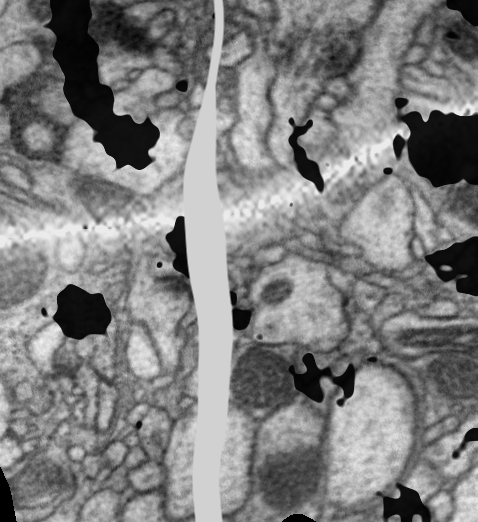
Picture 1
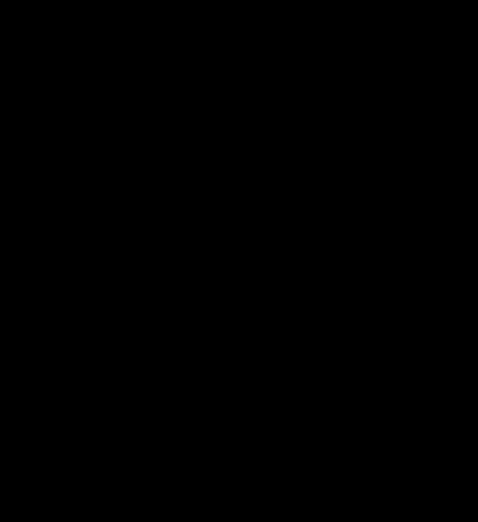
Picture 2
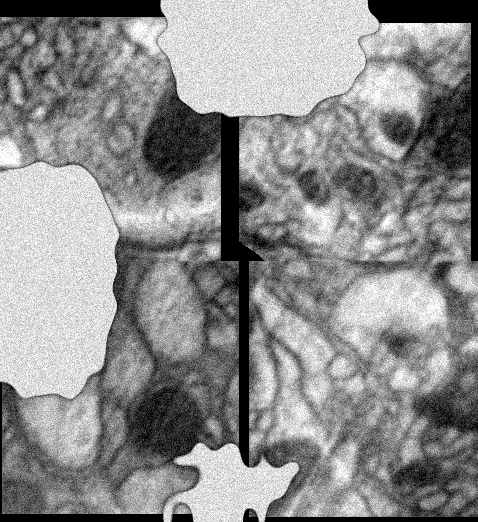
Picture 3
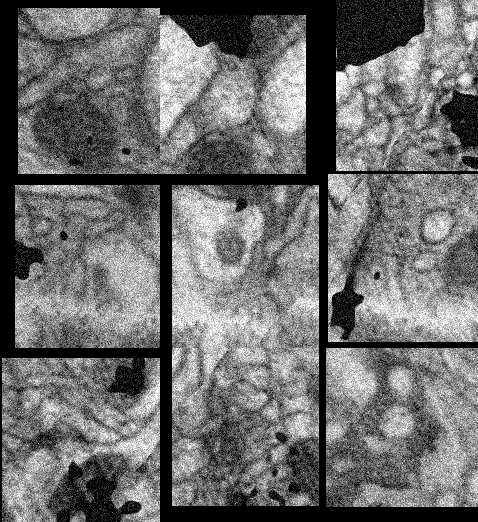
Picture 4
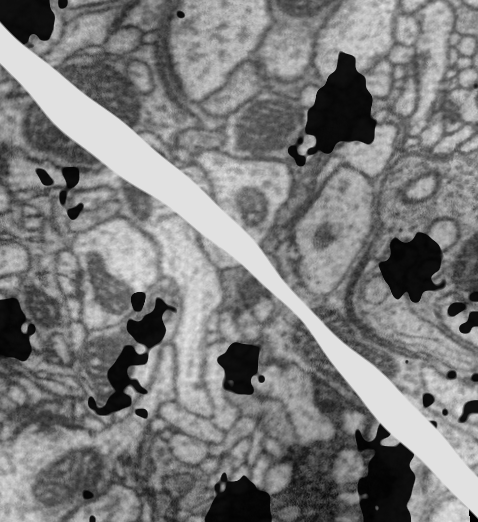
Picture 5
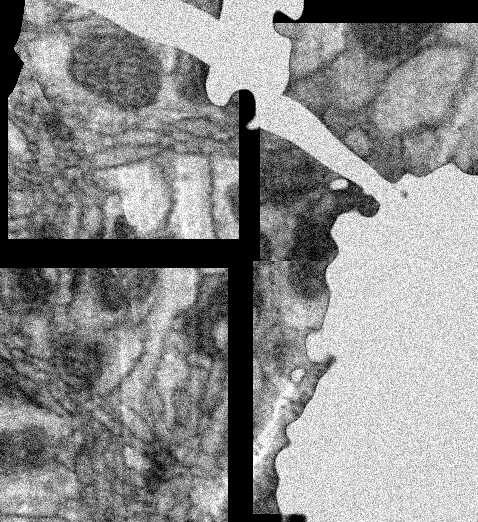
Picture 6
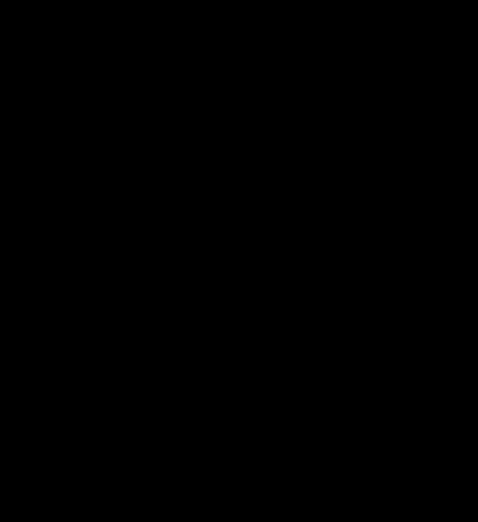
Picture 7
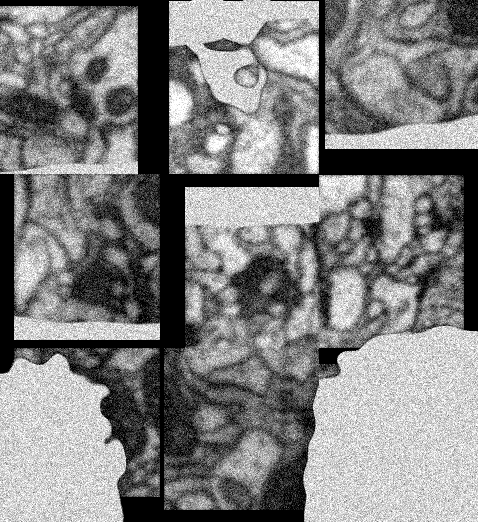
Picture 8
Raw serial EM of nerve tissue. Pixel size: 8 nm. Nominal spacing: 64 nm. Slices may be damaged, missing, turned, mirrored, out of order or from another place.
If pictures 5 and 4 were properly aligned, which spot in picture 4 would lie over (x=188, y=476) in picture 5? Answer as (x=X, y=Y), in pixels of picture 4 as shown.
(x=248, y=422)

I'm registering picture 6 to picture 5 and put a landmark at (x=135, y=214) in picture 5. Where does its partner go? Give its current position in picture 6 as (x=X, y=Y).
(x=159, y=166)

